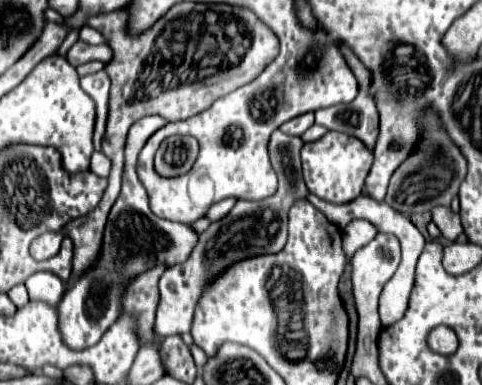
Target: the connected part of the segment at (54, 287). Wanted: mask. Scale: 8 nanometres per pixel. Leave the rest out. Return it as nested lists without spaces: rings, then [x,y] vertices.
[[[40,271],[40,273],[34,273],[32,277],[28,277],[26,289],[28,289],[30,301],[44,301],[52,307],[56,307],[60,303],[62,295],[66,291],[64,283],[46,271]]]

